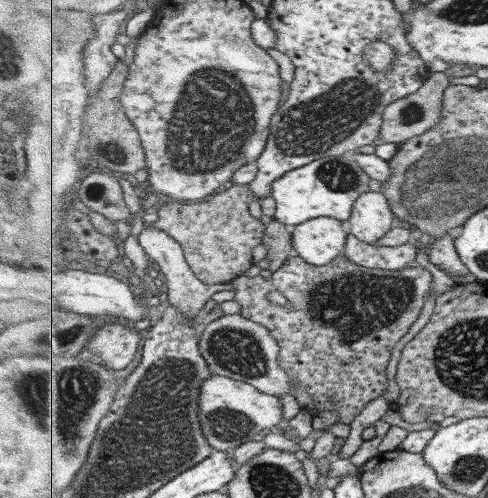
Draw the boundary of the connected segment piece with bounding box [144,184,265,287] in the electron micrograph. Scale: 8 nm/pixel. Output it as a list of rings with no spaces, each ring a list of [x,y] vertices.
[[[235,184],[220,189],[205,200],[174,200],[162,204],[157,212],[158,219],[152,224],[144,223],[144,229],[167,231],[184,247],[184,255],[197,278],[210,285],[227,287],[253,266],[253,251],[265,236],[265,224],[249,212],[249,194],[249,185]]]

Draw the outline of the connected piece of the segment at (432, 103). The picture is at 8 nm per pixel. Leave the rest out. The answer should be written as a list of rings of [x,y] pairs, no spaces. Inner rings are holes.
[[[437,71],[423,83],[423,86],[415,94],[389,104],[385,114],[383,114],[384,123],[381,126],[383,142],[401,144],[410,138],[429,132],[433,126],[441,123],[443,119],[443,94],[449,85],[449,76],[444,71]]]

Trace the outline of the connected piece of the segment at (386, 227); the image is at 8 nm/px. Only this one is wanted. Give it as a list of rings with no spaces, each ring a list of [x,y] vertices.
[[[365,192],[359,196],[349,218],[350,232],[362,241],[377,245],[396,224],[390,200],[381,192]]]

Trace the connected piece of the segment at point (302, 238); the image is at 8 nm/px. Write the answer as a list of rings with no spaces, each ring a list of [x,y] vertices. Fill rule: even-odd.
[[[333,217],[313,218],[294,226],[292,231],[295,253],[315,266],[329,265],[344,256],[347,240],[341,220]]]

